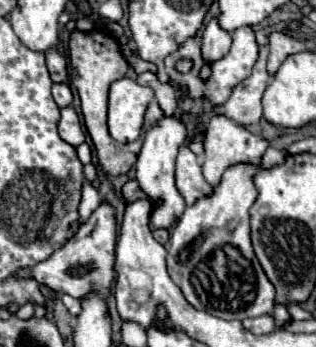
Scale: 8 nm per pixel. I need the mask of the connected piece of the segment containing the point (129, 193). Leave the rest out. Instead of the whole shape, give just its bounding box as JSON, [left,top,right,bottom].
[123,180,147,202]

